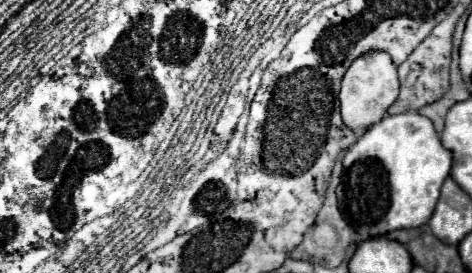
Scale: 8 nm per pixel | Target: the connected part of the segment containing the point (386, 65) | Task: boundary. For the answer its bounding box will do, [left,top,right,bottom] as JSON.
[340,50,398,132]

